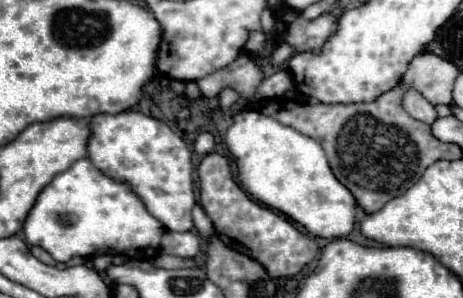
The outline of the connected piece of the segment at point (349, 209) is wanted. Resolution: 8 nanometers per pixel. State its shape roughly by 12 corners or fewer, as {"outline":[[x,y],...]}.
{"outline":[[247,108],[225,142],[243,190],[313,236],[357,202],[319,142]]}

